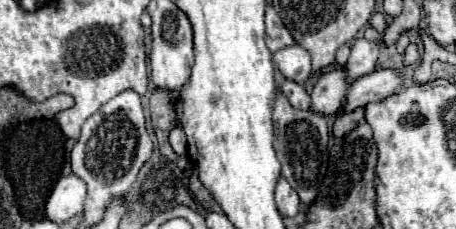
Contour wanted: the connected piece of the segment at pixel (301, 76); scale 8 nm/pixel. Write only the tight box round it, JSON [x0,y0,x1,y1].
[274,44,312,84]

